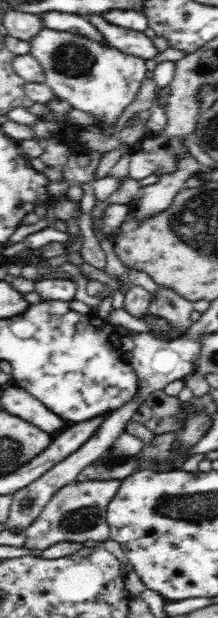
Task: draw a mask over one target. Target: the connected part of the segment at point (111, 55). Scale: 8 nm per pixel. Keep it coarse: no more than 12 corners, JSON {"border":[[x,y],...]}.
{"border":[[42,28],[29,54],[44,85],[96,124],[118,118],[142,58]]}

